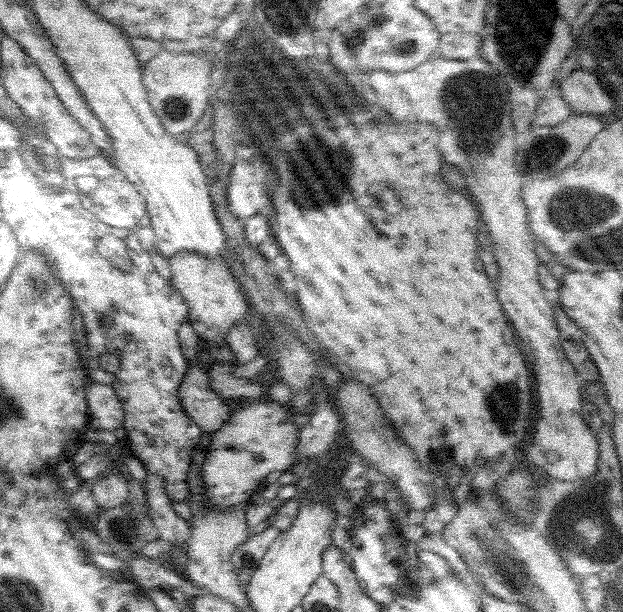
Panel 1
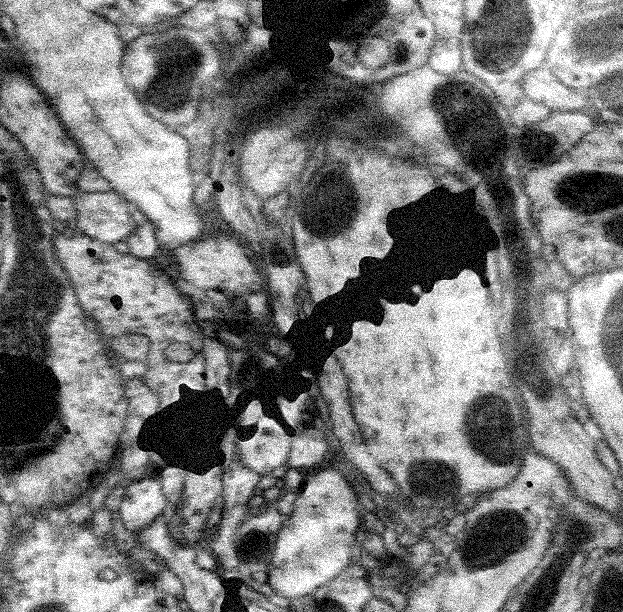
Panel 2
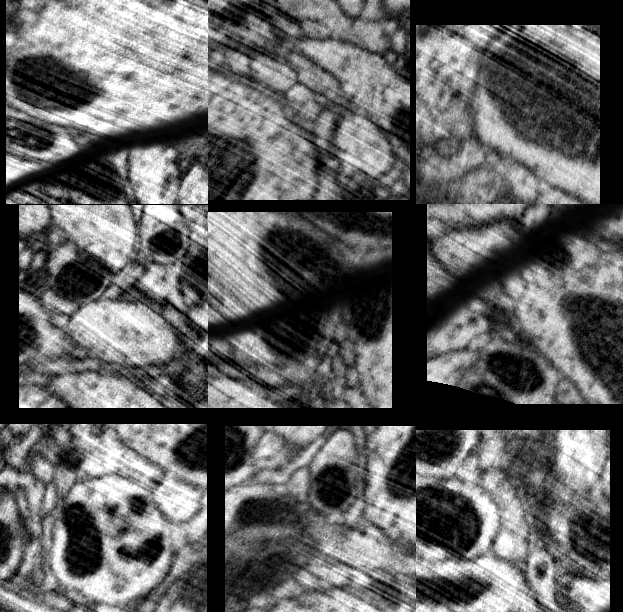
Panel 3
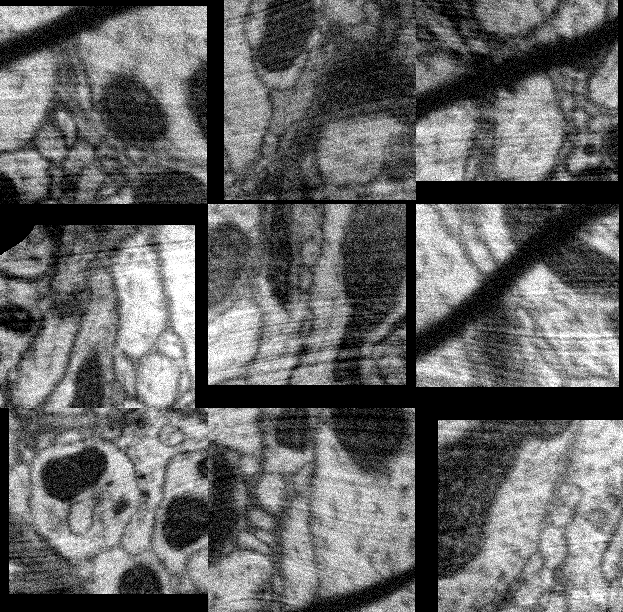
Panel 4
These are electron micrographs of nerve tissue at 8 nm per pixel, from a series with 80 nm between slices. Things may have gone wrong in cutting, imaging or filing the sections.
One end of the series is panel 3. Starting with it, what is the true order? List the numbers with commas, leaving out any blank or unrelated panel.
3, 4, 2, 1

